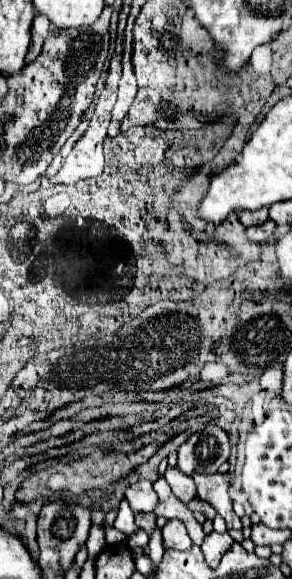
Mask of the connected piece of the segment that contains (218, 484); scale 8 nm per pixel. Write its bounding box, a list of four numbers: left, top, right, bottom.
[192,473,242,529]

